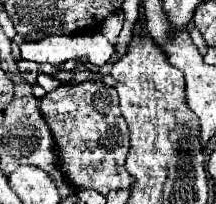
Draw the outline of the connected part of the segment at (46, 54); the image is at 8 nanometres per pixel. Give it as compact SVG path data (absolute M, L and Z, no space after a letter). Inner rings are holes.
M101 33L91 35L91 37L81 37L81 35L53 35L51 37L49 35L47 39L37 41L37 43L21 43L23 59L53 66L65 63L69 59L87 57L89 63L101 67L111 59L113 53L115 53L115 47Z

